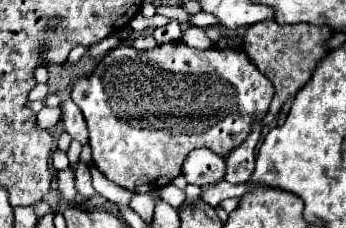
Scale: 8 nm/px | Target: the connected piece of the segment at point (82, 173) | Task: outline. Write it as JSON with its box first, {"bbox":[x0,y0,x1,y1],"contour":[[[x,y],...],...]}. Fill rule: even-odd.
{"bbox":[75,163,95,197],"contour":[[[79,163],[75,167],[75,187],[77,187],[79,195],[83,195],[83,197],[95,195],[95,189],[91,185],[91,173],[89,173],[89,167],[85,163]]]}

